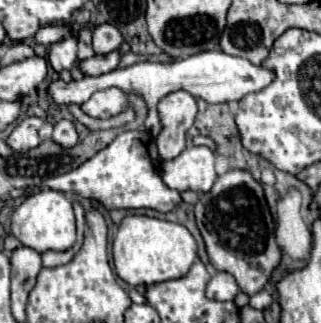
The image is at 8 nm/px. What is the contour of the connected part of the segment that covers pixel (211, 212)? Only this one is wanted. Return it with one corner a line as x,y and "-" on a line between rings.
228,170
214,182
210,192
198,194
194,214
210,264
216,270
230,272
248,296
260,292
280,262
280,248
274,238
274,220
266,206
262,186
252,174
246,170

